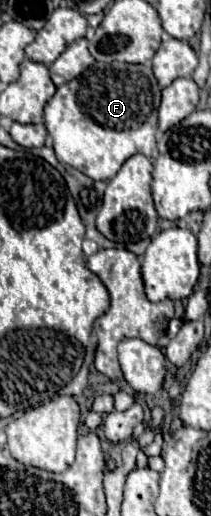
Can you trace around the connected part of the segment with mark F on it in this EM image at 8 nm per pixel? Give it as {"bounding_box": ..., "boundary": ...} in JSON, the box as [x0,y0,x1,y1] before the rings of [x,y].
{"bounding_box":[45,63,161,181],"boundary":[[[95,63],[85,69],[79,77],[57,87],[55,95],[45,103],[45,127],[53,139],[53,149],[59,161],[79,169],[91,179],[109,181],[117,175],[121,165],[135,153],[143,153],[149,159],[157,157],[157,105],[161,89],[149,65],[127,65],[127,63]]]}

